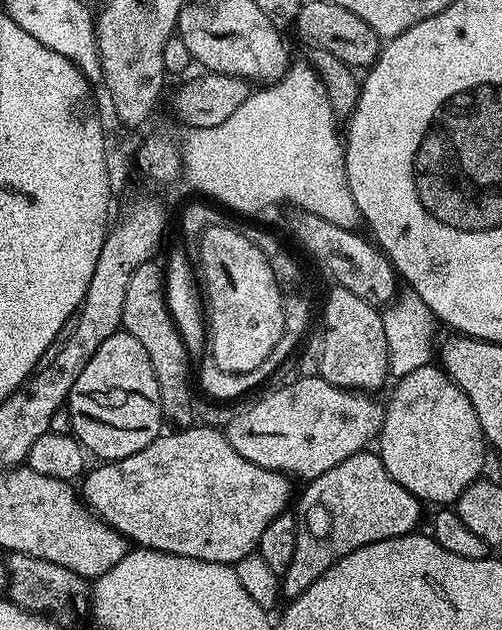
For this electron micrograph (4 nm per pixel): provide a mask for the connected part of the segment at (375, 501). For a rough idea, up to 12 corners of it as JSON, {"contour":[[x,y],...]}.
{"contour":[[362,449],[311,479],[282,576],[297,598],[342,556],[403,534],[422,503]]}

